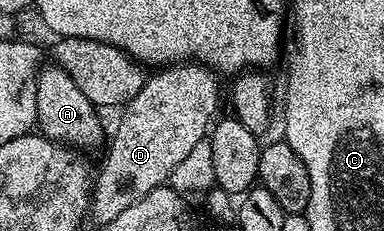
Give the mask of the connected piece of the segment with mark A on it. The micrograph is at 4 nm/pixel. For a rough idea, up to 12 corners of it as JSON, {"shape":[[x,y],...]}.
{"shape":[[60,64],[37,76],[36,129],[78,152],[104,143],[98,107]]}

